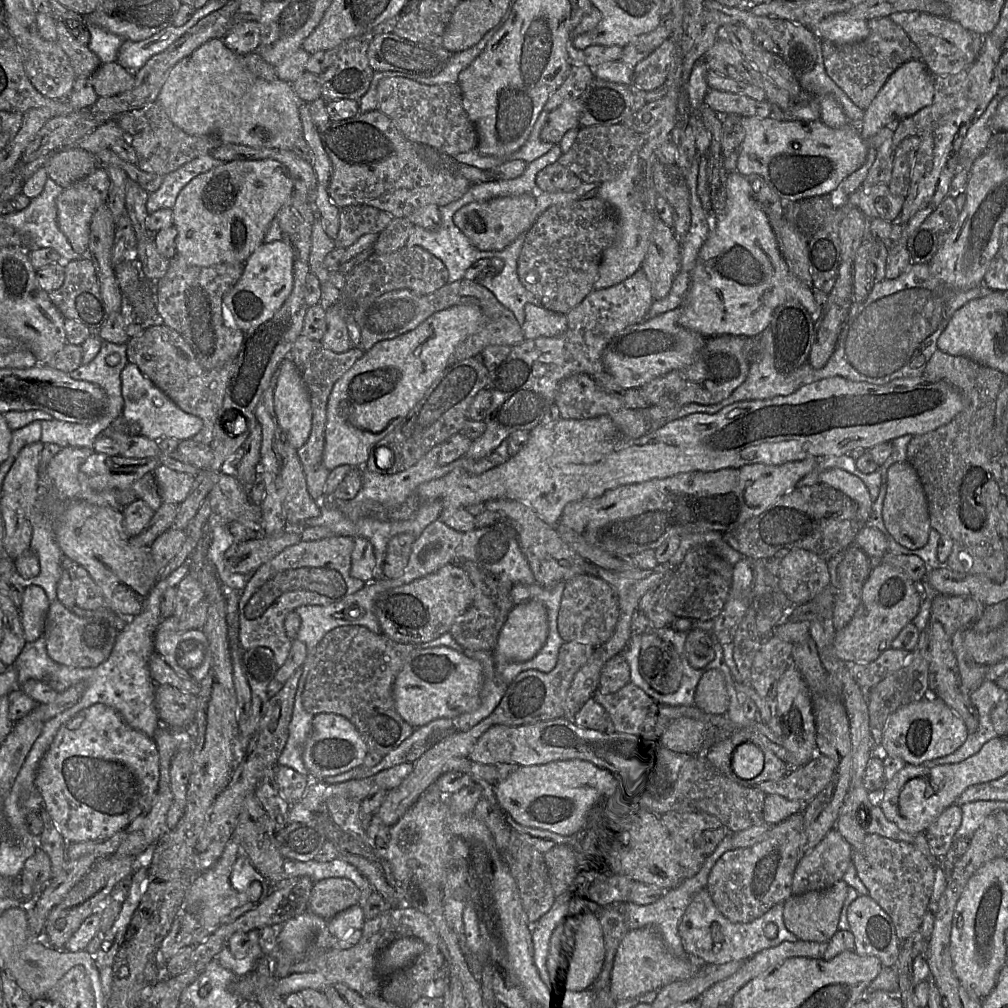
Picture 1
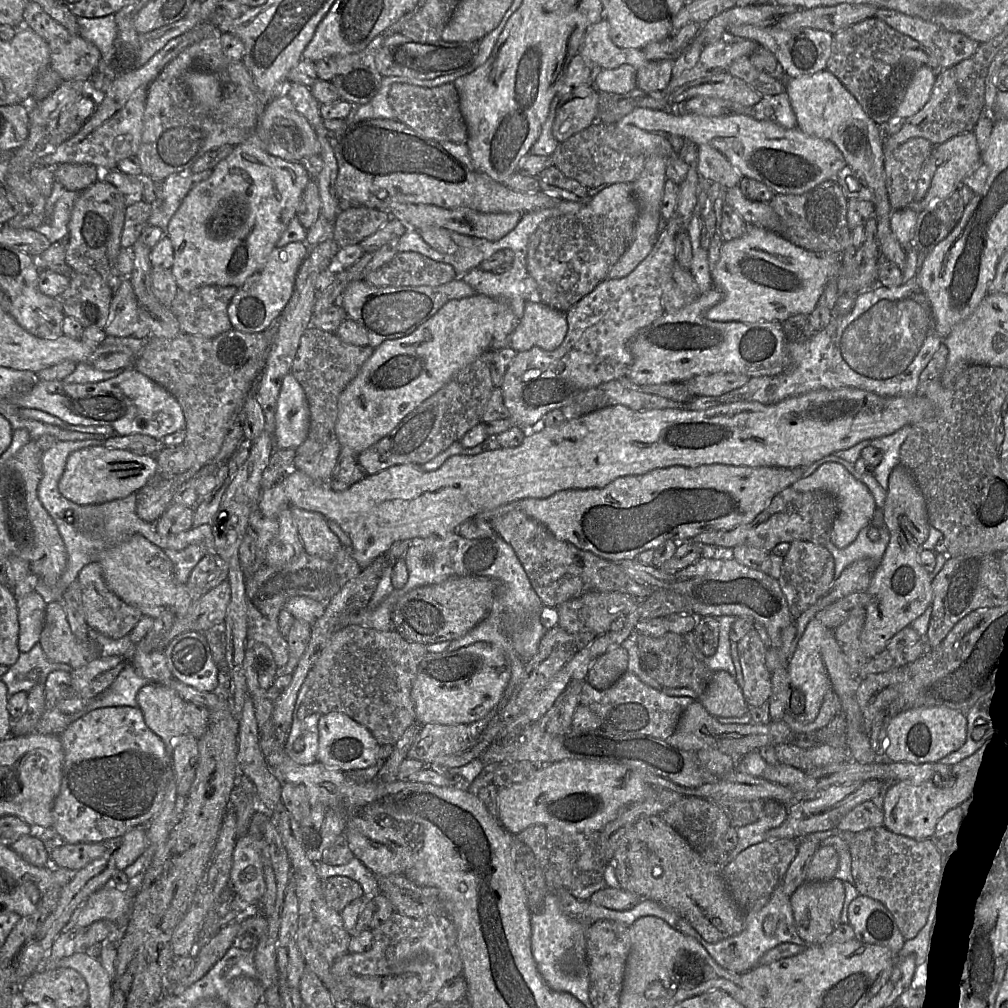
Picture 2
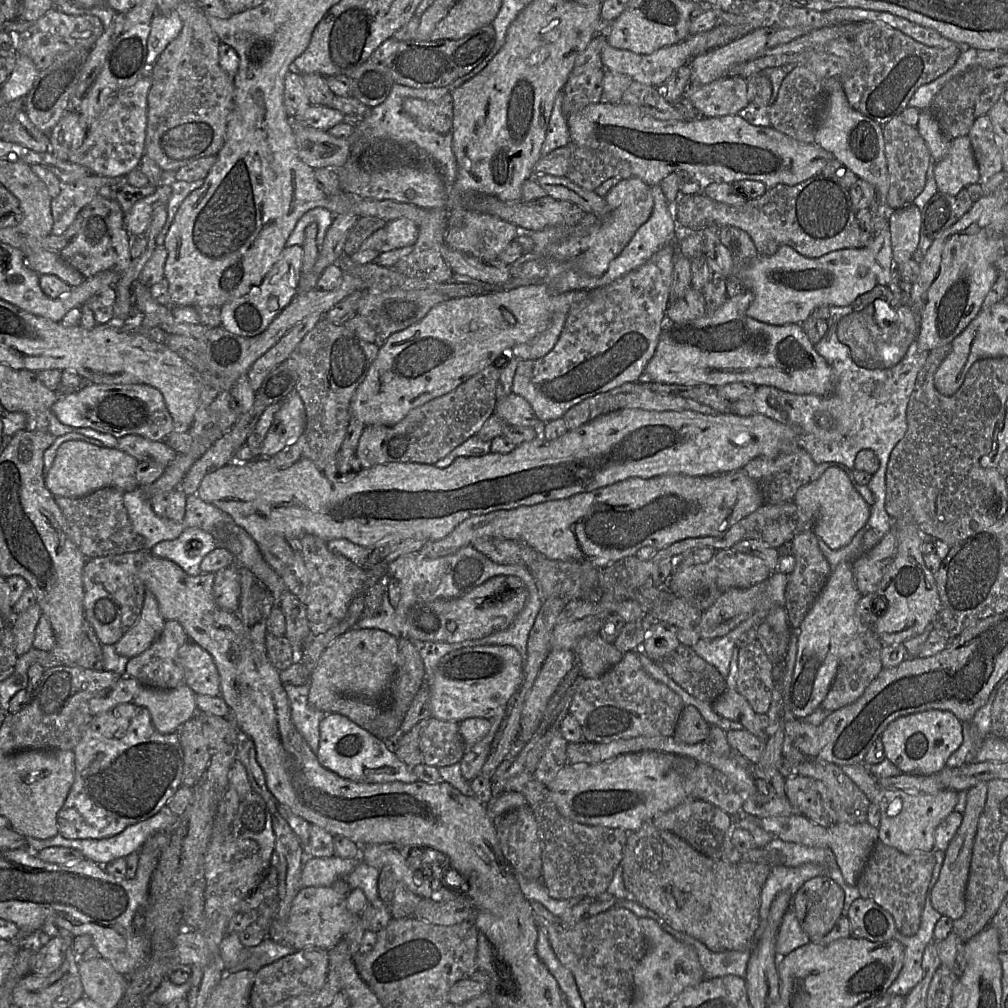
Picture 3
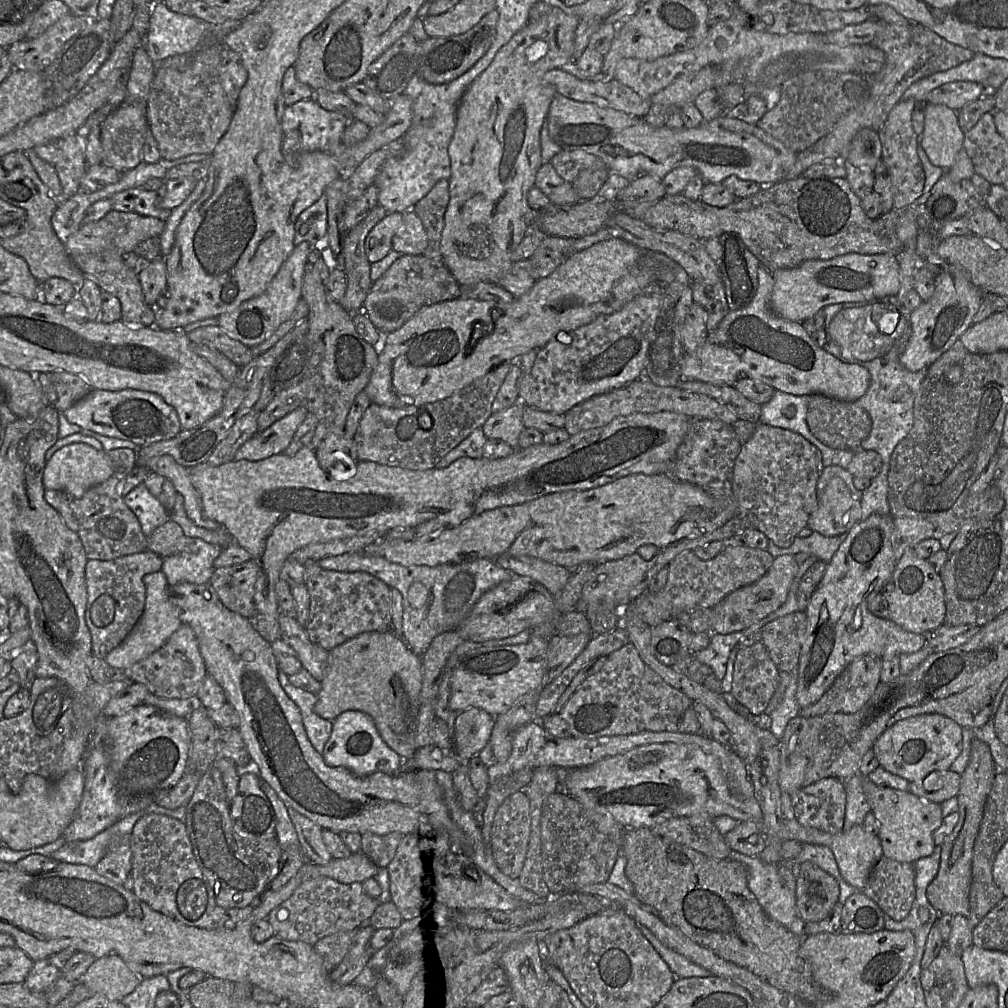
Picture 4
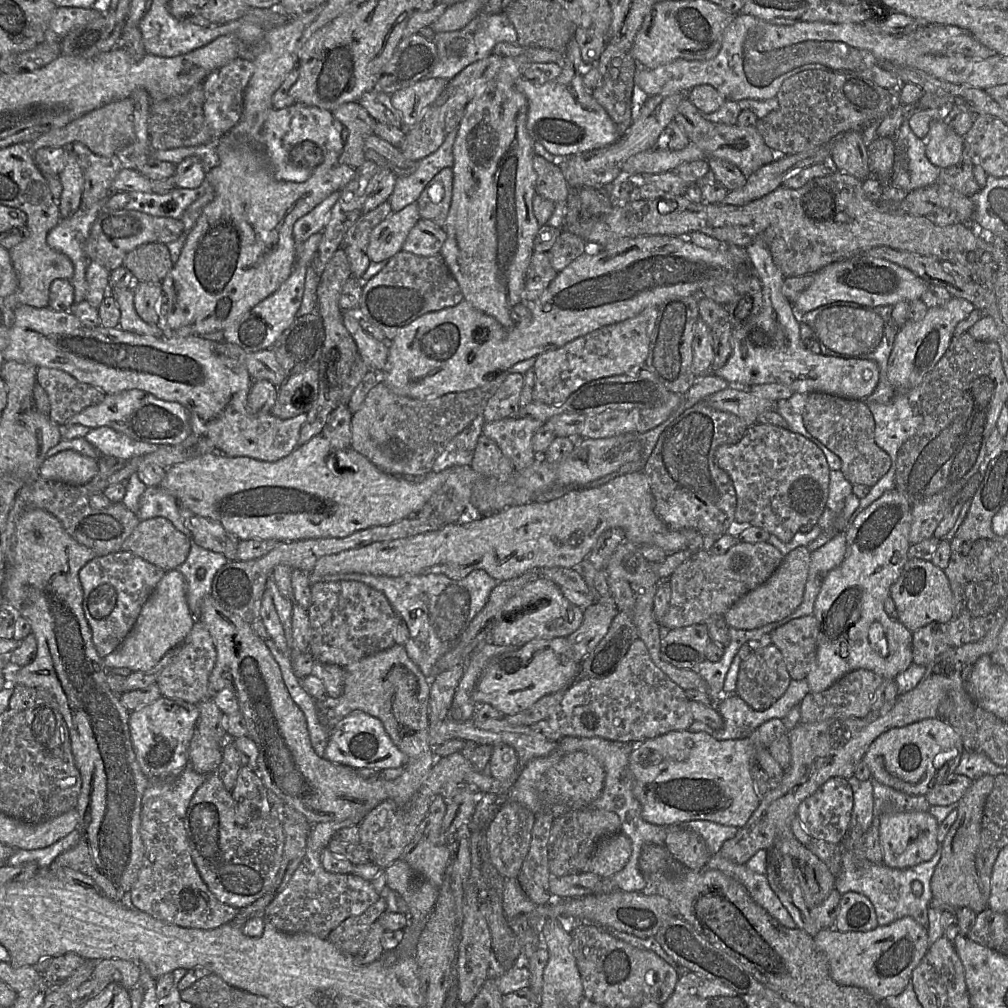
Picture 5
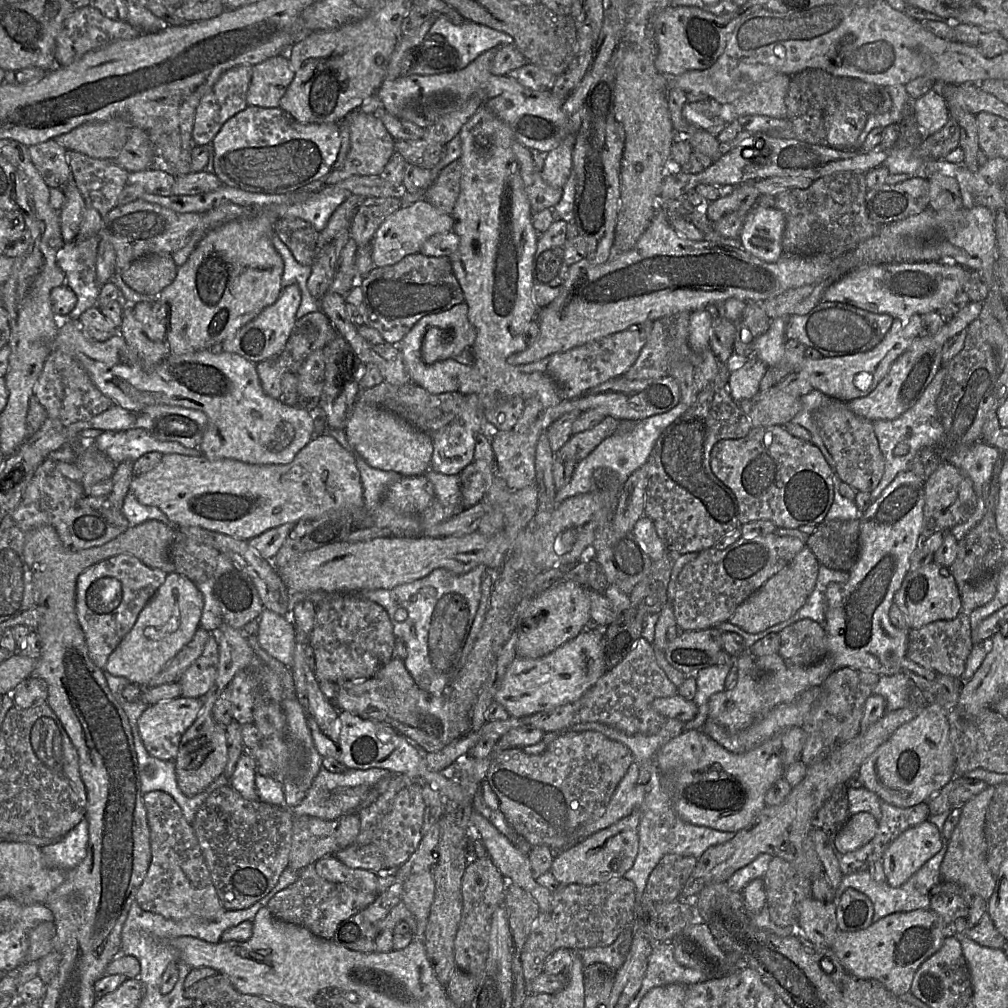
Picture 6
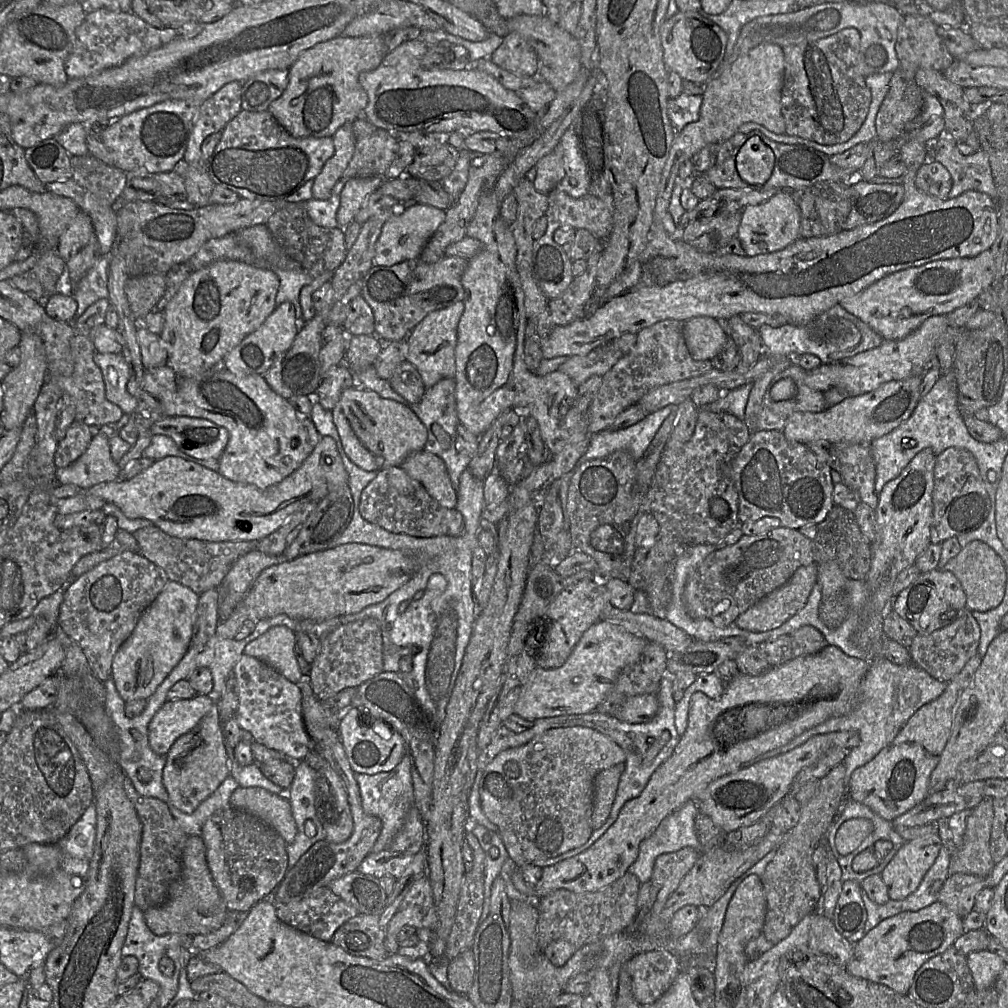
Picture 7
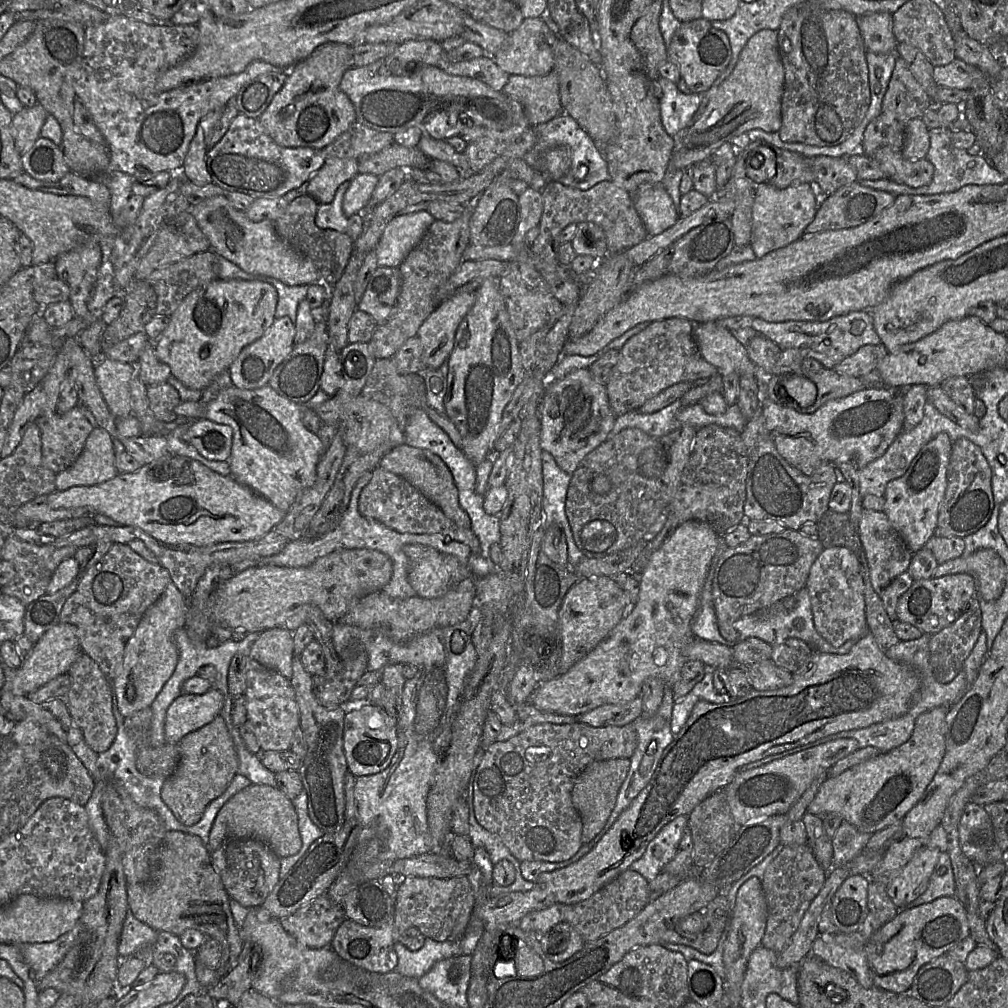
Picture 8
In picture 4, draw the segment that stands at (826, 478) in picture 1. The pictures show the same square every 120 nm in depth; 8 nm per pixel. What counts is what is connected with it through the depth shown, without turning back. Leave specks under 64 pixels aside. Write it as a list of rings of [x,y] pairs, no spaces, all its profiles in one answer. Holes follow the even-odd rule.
[[[832,478],[818,499],[818,506],[809,517],[807,527],[823,536],[847,533],[861,521],[861,500],[851,494],[845,482]]]

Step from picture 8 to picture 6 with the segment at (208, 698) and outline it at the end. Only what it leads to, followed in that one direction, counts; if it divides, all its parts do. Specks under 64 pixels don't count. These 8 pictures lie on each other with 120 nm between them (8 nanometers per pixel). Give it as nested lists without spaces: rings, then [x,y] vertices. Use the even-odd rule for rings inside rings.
[[[178,697],[148,706],[138,719],[138,730],[147,752],[160,760],[175,761],[183,734],[195,722],[202,699]]]

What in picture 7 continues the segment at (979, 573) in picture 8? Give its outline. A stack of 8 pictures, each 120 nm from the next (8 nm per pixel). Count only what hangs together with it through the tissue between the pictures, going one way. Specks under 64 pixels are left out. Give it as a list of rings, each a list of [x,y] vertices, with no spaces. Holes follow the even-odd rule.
[[[974,541],[965,546],[942,570],[951,572],[959,580],[966,595],[966,608],[971,611],[989,611],[1003,600],[1007,579],[1005,565],[1000,556],[983,542]]]

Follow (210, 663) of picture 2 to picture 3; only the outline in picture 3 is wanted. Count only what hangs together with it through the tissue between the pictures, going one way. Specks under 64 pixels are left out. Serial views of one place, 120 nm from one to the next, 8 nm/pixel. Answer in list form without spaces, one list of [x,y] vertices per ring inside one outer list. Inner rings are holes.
[[[190,639],[183,644],[178,656],[184,670],[184,681],[195,694],[220,695],[220,681],[211,655]]]

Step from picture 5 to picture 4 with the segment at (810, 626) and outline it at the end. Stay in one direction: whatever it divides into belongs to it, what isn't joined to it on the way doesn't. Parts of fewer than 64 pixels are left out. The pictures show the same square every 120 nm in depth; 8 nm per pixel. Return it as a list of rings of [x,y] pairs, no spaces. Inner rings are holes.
[[[796,611],[778,618],[762,629],[762,643],[779,671],[798,669],[801,646],[806,631],[805,611]]]

